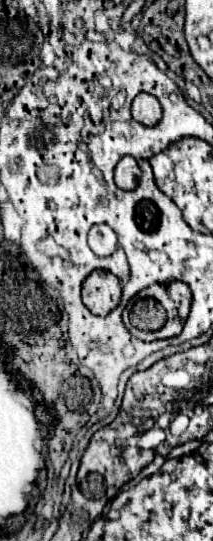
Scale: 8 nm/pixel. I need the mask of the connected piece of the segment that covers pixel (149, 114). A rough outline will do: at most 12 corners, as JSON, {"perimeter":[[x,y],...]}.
{"perimeter":[[153,94],[133,98],[131,114],[145,126],[161,118],[161,104]]}

